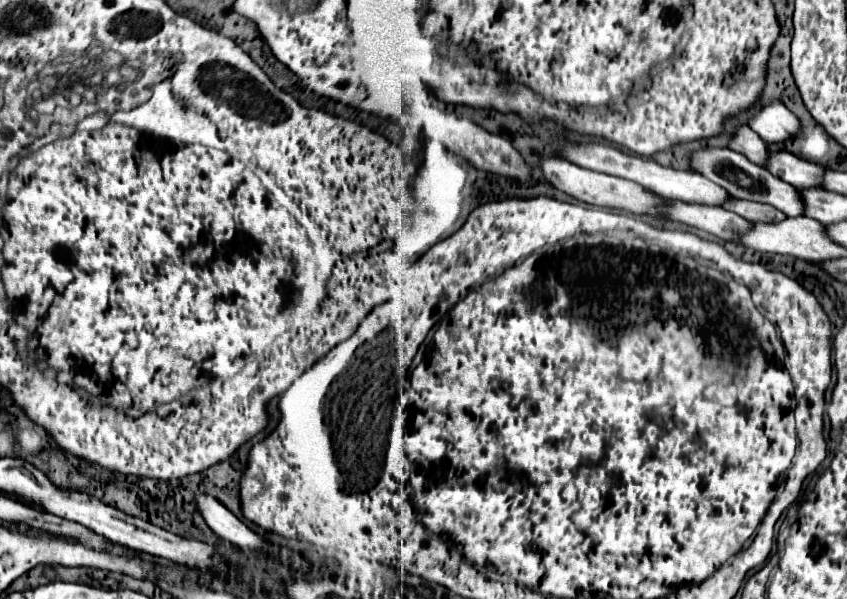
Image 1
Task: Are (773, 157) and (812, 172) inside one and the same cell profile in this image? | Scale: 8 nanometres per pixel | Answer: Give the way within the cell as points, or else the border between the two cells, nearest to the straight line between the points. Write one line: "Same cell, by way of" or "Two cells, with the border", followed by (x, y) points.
Same cell, by way of (793, 163)

